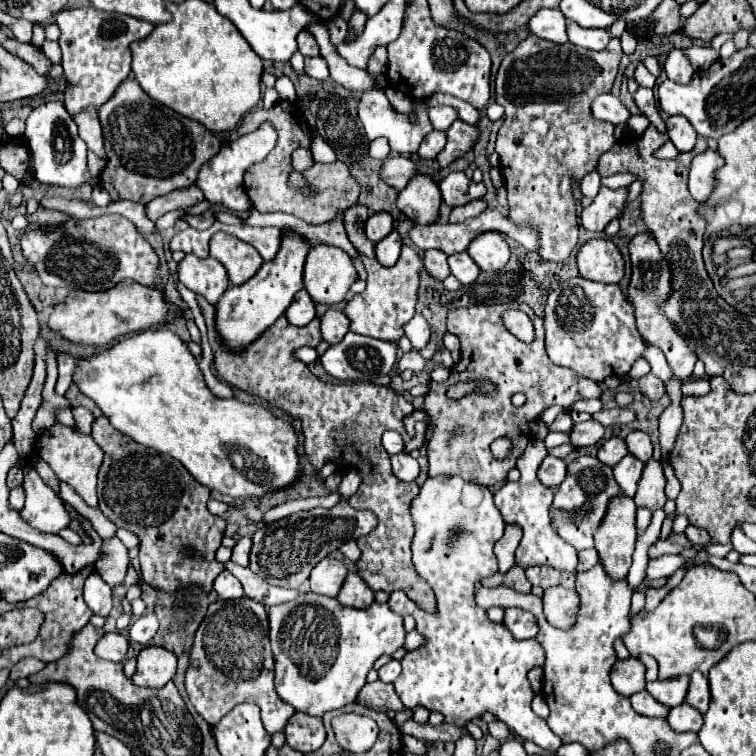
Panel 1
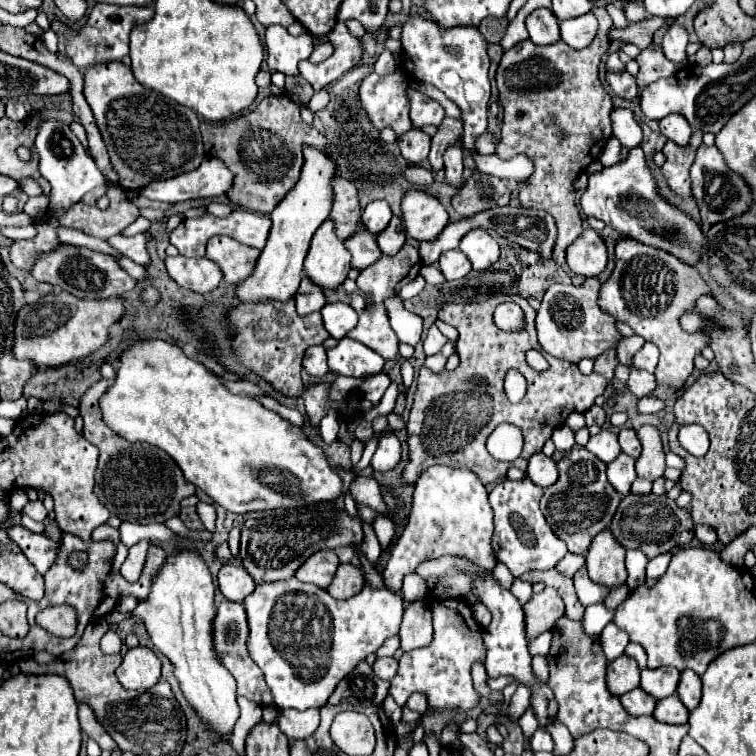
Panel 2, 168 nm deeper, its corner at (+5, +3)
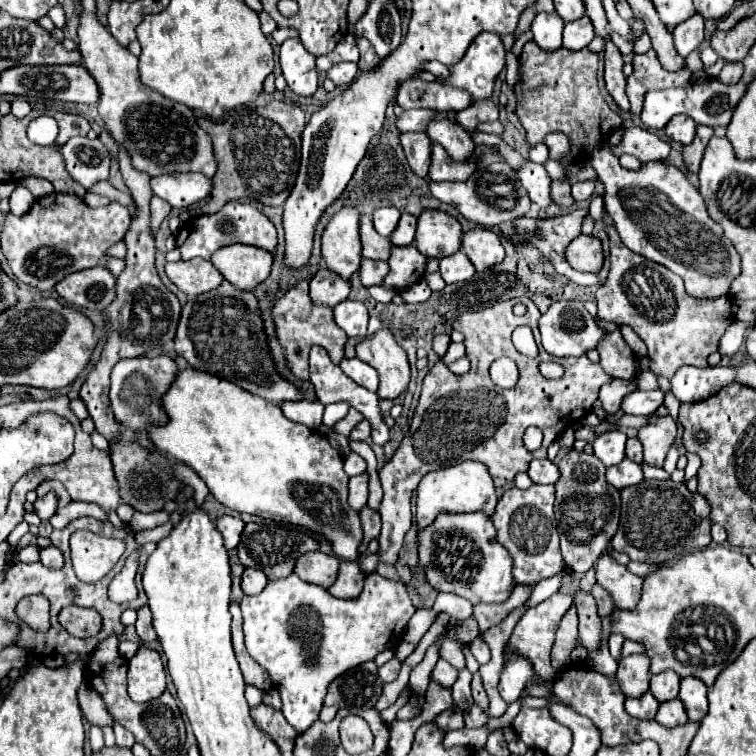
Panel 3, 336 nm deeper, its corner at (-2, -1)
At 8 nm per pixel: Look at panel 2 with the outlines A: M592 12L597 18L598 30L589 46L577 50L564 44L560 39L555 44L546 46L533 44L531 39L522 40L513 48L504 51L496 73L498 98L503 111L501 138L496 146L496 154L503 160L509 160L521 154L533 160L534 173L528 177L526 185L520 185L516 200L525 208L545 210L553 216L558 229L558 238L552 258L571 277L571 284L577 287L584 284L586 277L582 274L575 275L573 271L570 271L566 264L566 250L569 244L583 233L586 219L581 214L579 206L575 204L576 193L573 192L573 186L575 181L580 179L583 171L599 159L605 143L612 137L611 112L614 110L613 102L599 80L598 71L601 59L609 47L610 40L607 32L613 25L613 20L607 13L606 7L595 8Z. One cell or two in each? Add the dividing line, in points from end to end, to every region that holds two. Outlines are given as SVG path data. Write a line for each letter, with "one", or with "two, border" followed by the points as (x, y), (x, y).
A: one

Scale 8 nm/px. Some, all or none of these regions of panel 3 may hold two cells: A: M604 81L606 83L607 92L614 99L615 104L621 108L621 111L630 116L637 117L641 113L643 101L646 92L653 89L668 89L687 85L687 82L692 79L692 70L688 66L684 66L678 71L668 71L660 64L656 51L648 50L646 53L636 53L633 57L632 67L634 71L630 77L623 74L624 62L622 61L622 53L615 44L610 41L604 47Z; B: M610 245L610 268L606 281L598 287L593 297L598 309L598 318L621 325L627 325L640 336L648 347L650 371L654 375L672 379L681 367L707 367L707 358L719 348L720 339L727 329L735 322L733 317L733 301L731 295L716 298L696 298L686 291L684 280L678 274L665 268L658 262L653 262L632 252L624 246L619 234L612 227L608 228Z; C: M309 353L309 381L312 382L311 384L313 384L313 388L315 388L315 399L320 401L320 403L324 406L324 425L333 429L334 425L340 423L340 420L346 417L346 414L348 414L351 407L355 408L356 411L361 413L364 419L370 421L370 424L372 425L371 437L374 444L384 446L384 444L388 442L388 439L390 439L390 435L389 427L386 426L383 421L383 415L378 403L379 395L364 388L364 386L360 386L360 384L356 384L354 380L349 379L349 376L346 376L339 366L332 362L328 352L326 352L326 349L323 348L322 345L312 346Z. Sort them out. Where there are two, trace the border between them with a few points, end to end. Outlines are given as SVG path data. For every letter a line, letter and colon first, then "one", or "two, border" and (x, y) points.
A: two, border (627, 77), (625, 93), (630, 104), (629, 113)
B: one
C: two, border (324, 406), (327, 403), (340, 400), (350, 407)

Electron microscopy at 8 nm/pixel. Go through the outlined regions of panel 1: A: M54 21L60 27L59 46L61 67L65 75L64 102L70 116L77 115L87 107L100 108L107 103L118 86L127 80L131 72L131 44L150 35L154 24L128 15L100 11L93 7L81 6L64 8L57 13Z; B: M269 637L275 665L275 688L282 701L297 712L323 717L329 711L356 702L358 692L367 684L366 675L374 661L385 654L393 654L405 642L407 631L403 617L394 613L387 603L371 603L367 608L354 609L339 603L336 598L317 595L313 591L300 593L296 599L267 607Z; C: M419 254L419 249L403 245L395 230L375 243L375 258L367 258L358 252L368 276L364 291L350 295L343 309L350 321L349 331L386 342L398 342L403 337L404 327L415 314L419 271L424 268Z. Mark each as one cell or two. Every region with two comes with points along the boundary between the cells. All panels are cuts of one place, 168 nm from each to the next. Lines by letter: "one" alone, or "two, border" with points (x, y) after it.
A: one
B: one
C: two, border (403, 245), (400, 248), (396, 261), (391, 266), (386, 267), (374, 258)

